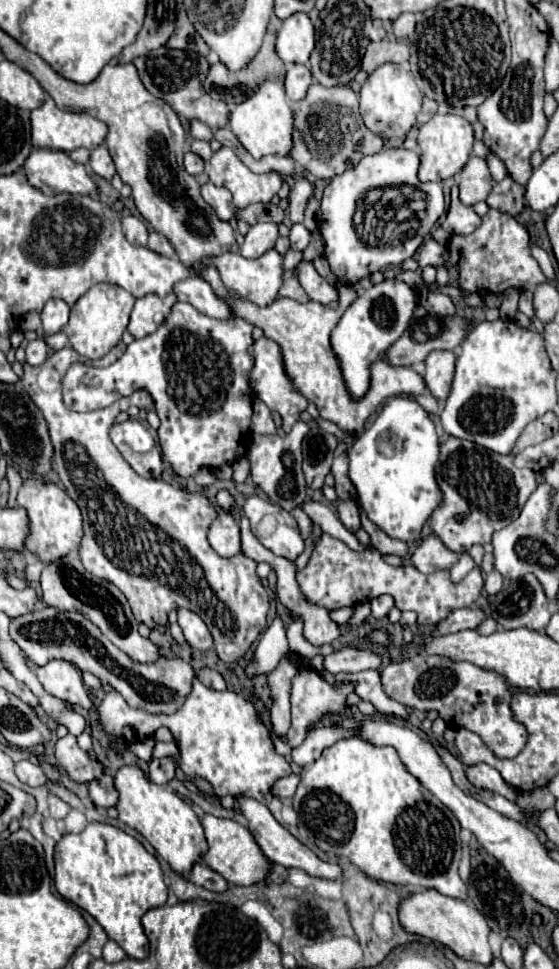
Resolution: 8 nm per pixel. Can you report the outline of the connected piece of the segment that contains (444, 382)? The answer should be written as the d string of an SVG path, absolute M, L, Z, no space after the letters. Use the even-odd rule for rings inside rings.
M432 351L424 361L426 363L424 381L428 391L436 399L446 399L450 393L450 385L454 377L454 361L456 355L452 351Z

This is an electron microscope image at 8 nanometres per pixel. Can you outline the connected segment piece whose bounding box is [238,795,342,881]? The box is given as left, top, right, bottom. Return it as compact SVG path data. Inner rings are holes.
M238 795L238 807L240 807L240 813L248 819L248 829L252 831L256 843L260 845L260 849L264 851L264 855L272 861L272 863L278 863L278 865L284 865L284 867L294 867L294 869L302 869L306 871L310 877L318 877L318 879L328 879L328 881L336 881L336 879L342 879L342 869L338 863L328 863L328 861L322 861L314 851L310 851L304 843L300 843L288 829L284 829L276 819L274 815L270 813L270 809L256 801L256 799L250 799L250 797L242 797Z

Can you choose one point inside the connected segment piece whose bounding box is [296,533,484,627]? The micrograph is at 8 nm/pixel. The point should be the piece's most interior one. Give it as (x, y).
(336, 576)

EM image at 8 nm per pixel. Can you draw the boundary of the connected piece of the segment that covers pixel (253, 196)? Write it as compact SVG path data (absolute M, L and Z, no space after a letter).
M222 147L210 159L210 181L214 185L224 185L232 195L238 209L248 207L250 203L268 203L280 191L284 179L276 171L256 175L252 173L232 149Z

